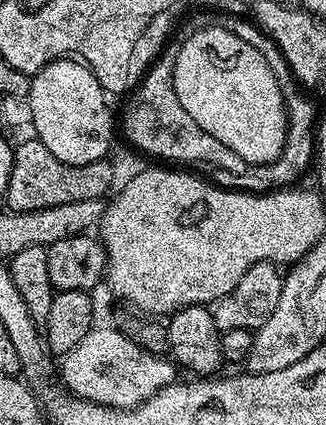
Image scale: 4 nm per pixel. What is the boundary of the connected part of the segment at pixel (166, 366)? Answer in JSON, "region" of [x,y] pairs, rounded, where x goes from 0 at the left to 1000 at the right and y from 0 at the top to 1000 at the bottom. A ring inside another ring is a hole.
{"region":[[[285,769],[233,819],[190,842],[193,908],[230,934],[356,962],[429,953],[546,887],[537,856],[506,838],[451,828],[350,769]]]}

